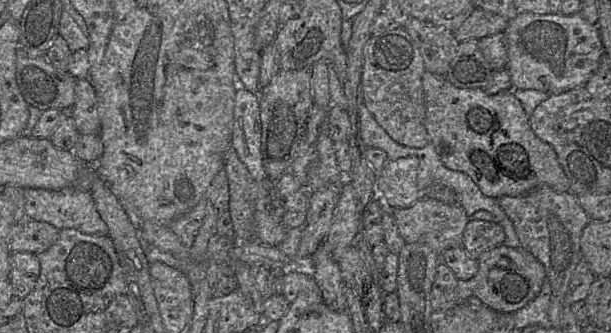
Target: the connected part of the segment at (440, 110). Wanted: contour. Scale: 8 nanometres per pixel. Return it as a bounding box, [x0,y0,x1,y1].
[422,71,570,199]

